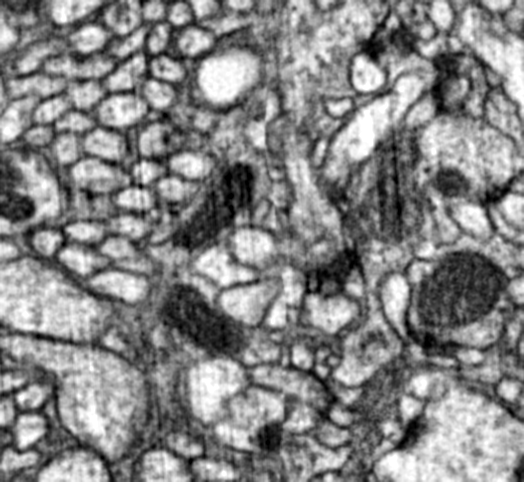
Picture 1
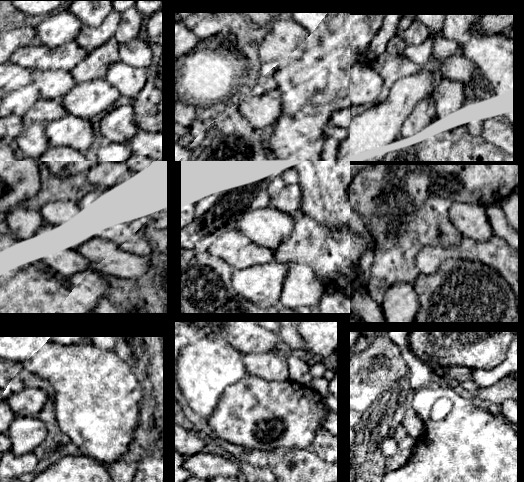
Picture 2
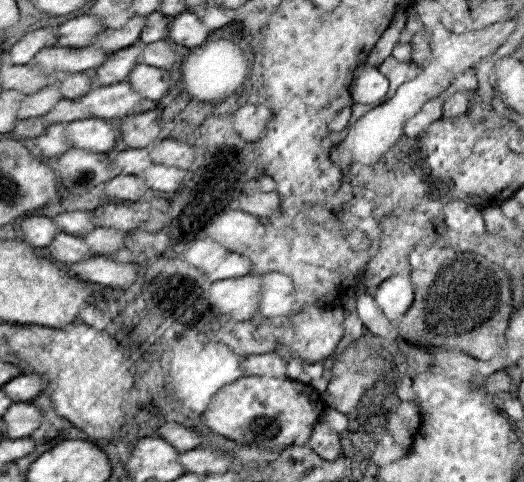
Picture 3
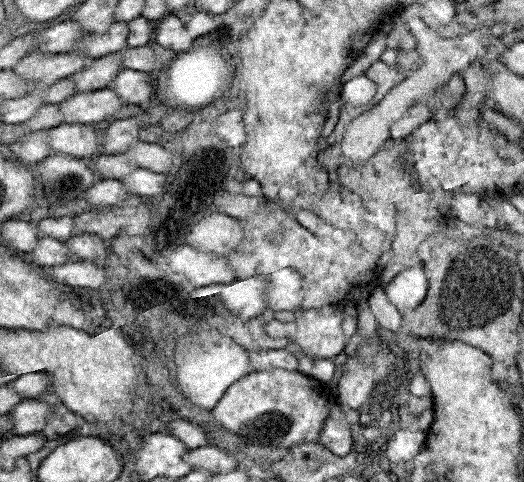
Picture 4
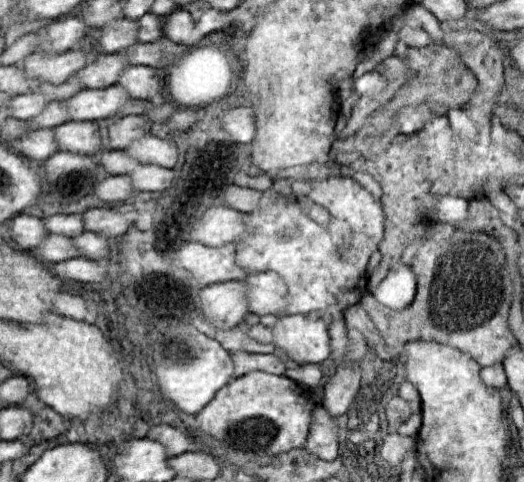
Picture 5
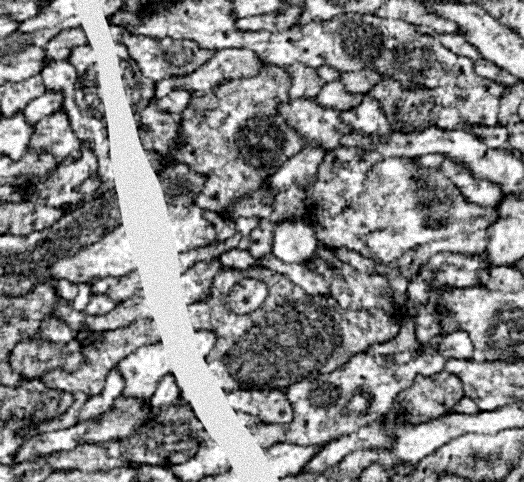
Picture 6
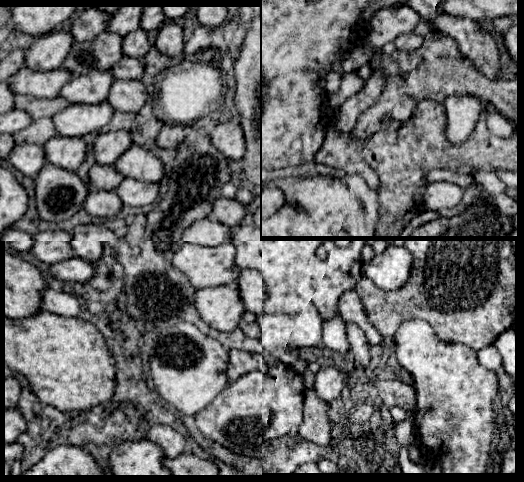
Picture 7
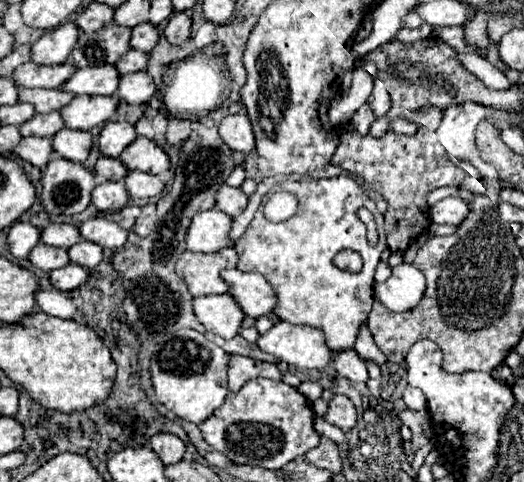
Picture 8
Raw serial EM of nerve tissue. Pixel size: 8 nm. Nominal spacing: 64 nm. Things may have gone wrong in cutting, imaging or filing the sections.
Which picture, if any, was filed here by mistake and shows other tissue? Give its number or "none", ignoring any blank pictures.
6

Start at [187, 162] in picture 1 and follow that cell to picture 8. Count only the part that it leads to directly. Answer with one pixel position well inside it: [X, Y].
[143, 154]

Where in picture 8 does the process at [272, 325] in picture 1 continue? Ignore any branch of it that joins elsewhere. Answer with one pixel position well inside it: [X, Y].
[254, 296]

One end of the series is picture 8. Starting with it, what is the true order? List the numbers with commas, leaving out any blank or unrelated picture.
8, 7, 5, 4, 3, 2, 1

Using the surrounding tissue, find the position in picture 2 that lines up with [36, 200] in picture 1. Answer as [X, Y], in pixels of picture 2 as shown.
[16, 180]

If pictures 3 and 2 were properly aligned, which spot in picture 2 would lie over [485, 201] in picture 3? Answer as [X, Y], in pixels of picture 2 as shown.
[488, 196]

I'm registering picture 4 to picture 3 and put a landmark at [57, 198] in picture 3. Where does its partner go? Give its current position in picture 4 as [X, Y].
[45, 203]

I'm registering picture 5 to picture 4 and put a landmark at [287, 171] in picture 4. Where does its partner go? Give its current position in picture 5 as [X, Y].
[299, 166]

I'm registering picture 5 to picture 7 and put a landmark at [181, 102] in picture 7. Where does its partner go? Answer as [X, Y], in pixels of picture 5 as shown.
[187, 87]

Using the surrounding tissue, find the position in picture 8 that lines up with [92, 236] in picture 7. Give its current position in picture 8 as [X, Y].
[104, 228]

